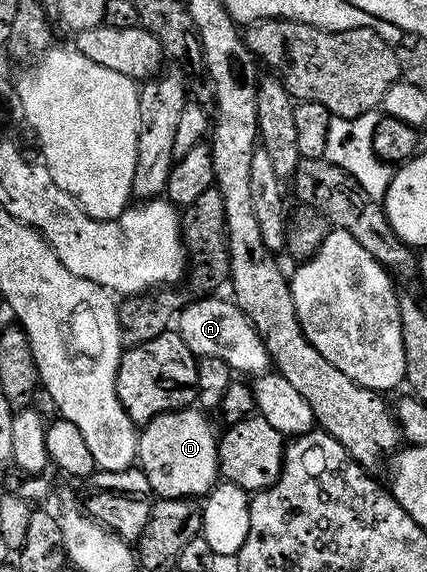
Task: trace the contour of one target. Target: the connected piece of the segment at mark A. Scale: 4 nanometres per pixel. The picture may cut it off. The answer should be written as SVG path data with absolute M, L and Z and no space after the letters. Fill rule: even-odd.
M199 296L199 299L188 301L187 305L179 311L177 315L177 332L185 340L185 344L189 344L189 352L193 352L196 356L202 358L220 358L225 360L225 364L229 364L229 368L233 372L239 370L243 374L251 374L250 376L258 376L268 369L269 359L267 357L267 349L265 344L259 338L258 332L255 331L250 320L240 312L239 307L234 301L223 298L215 298L219 296Z

